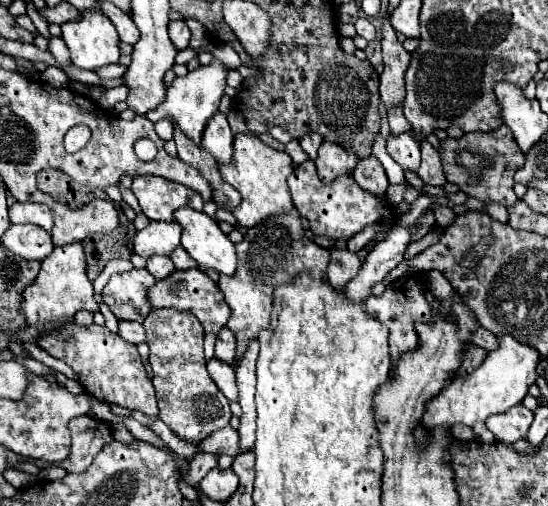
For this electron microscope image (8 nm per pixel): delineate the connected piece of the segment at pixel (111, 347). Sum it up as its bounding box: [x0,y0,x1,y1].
[39,323,197,457]

